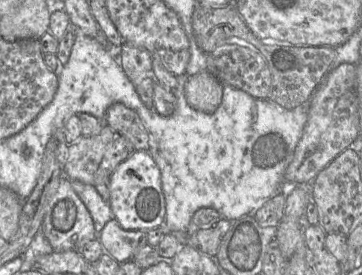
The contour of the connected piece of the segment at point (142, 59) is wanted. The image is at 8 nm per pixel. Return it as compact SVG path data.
M123 42L119 48L112 49L124 73L135 86L147 76L152 76L152 55L145 48Z

